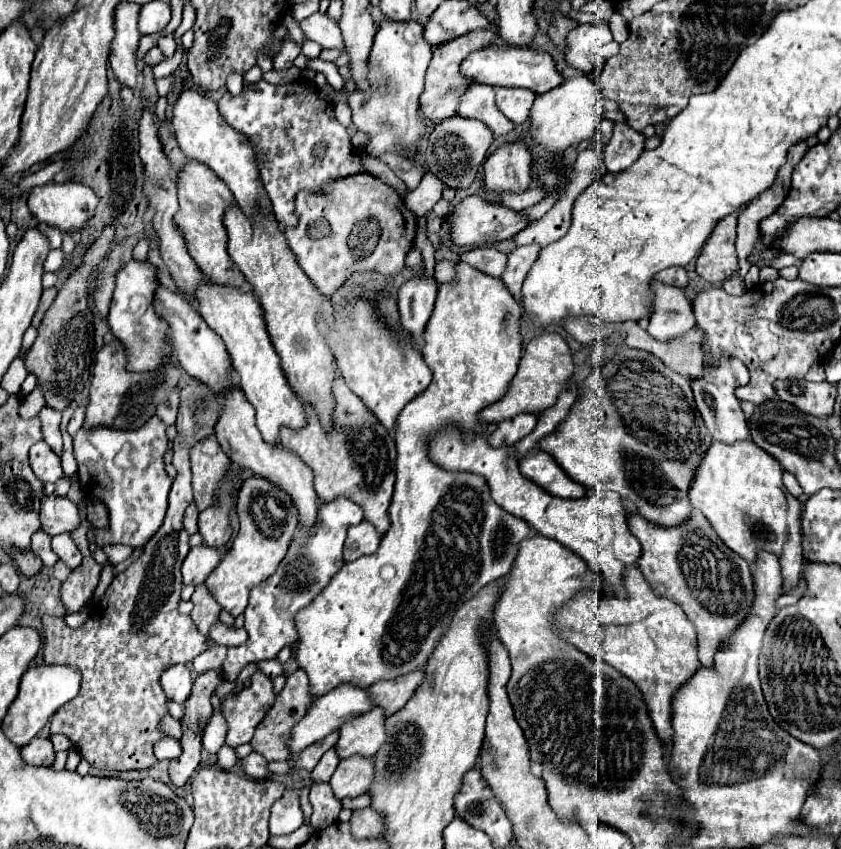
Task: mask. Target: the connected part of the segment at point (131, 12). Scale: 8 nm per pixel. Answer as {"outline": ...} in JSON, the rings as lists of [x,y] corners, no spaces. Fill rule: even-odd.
{"outline":[[[120,1],[114,15],[116,37],[110,47],[110,67],[116,79],[124,87],[130,87],[134,91],[138,91],[138,75],[140,75],[138,63],[136,63],[136,51],[138,51],[138,41],[140,41],[138,13],[140,13],[138,3]]]}

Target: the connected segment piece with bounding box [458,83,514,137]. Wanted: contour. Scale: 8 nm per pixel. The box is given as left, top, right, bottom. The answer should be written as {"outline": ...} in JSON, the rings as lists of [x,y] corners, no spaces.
{"outline":[[[470,85],[462,95],[460,95],[460,103],[458,103],[458,115],[460,117],[470,117],[470,119],[478,119],[484,125],[488,125],[488,129],[498,137],[498,135],[506,135],[508,131],[514,129],[514,123],[510,123],[500,109],[496,107],[494,101],[494,89],[488,85]]]}

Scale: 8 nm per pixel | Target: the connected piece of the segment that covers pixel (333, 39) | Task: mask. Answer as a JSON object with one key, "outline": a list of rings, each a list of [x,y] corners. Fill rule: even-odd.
{"outline":[[[314,13],[312,17],[300,21],[300,27],[304,31],[304,37],[318,43],[322,49],[338,49],[340,53],[346,53],[346,43],[342,39],[338,21],[326,13]]]}

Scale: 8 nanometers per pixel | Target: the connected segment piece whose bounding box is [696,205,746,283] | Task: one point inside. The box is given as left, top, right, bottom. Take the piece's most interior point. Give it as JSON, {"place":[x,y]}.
{"place":[717,262]}

